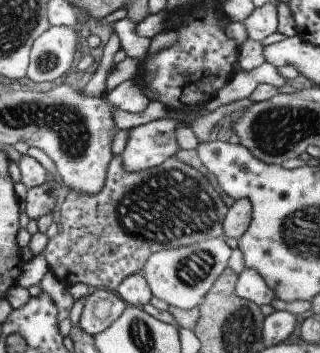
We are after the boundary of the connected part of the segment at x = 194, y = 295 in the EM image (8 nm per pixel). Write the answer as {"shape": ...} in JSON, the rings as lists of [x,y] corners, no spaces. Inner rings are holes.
{"shape":[[[206,240],[184,248],[174,250],[160,250],[146,258],[144,266],[139,270],[142,274],[151,296],[164,301],[167,305],[175,306],[182,310],[199,307],[206,296],[206,292],[218,275],[227,267],[231,249],[223,240]]]}

